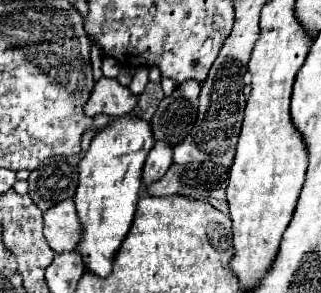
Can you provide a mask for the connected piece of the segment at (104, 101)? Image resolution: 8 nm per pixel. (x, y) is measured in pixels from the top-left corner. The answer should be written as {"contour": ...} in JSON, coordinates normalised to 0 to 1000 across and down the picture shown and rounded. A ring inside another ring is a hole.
{"contour":[[[315,263],[308,276],[296,276],[290,317],[259,379],[271,399],[296,399],[302,386],[364,399],[414,379],[421,358],[427,358],[427,324],[414,324],[402,297],[383,297],[364,270]]]}

